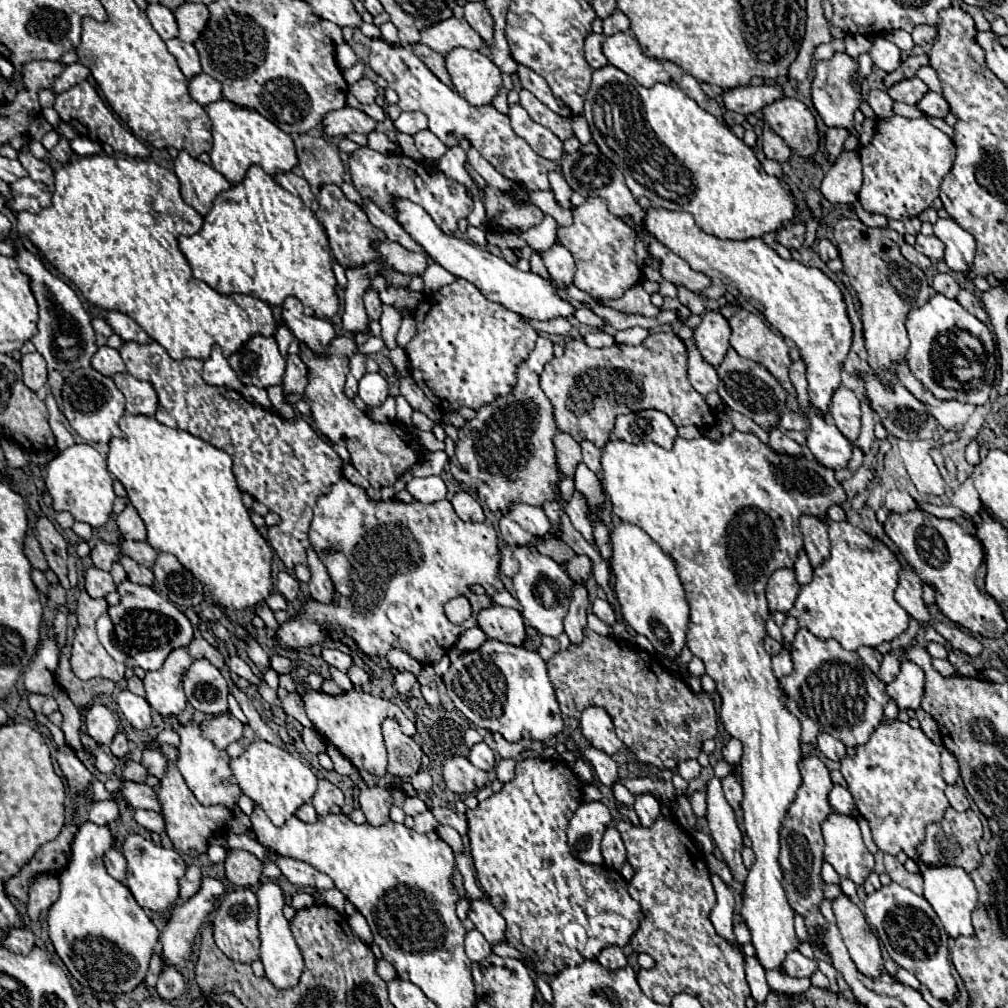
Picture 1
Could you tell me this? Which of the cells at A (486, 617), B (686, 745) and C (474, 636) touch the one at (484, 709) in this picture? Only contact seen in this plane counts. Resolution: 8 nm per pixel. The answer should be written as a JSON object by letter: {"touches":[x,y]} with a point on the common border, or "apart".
{"A":{"touches":[504,642]},"B":{"touches":[554,691]},"C":{"touches":[475,649]}}

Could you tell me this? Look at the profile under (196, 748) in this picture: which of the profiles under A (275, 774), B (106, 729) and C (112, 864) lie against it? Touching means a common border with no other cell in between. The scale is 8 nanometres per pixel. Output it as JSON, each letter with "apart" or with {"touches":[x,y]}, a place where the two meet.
{"A":{"touches":[234,777]},"B":"apart","C":"apart"}

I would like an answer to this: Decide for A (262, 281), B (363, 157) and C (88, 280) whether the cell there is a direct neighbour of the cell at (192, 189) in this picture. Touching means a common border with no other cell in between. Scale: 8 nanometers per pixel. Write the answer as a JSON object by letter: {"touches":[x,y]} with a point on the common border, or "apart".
{"A":{"touches":[215,199]},"B":"apart","C":{"touches":[181,194]}}

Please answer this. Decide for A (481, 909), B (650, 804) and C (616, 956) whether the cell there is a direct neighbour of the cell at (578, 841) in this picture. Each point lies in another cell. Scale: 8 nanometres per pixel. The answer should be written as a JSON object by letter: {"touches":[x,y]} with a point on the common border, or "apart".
{"A":"apart","B":"apart","C":"apart"}

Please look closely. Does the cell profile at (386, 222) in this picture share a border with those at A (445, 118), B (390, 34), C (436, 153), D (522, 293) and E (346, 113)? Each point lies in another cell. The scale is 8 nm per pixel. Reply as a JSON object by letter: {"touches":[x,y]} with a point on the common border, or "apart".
{"A":"apart","B":"apart","C":"apart","D":{"touches":[408,233]},"E":"apart"}

